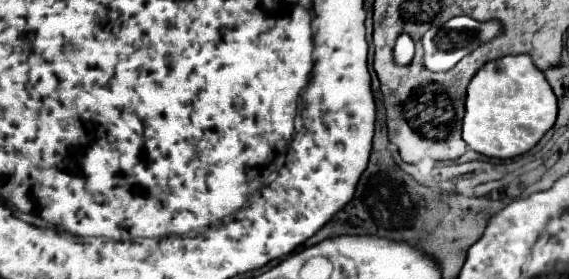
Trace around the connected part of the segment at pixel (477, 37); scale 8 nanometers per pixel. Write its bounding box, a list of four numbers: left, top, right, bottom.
[423,16,503,72]

